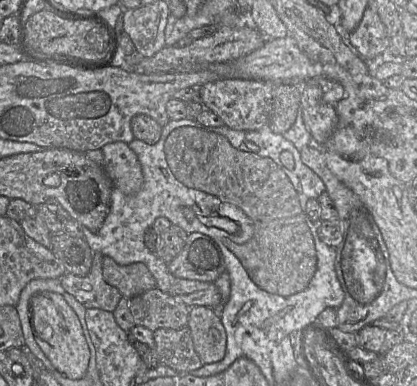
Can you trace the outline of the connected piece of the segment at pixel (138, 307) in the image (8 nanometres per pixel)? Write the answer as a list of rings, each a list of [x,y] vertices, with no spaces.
[[[157,287],[131,298],[129,309],[136,326],[152,331],[186,327],[190,312],[185,303]]]

